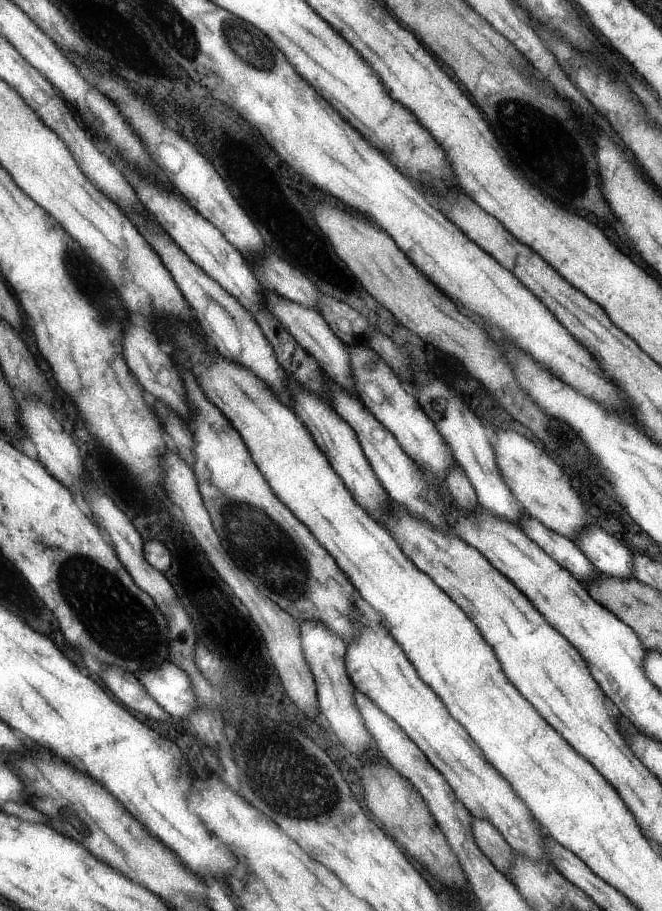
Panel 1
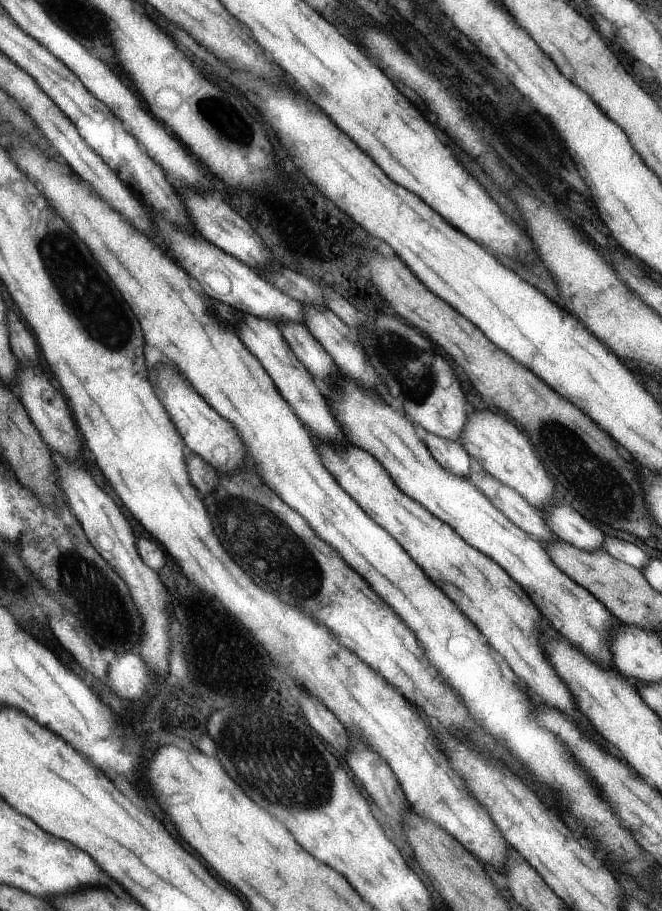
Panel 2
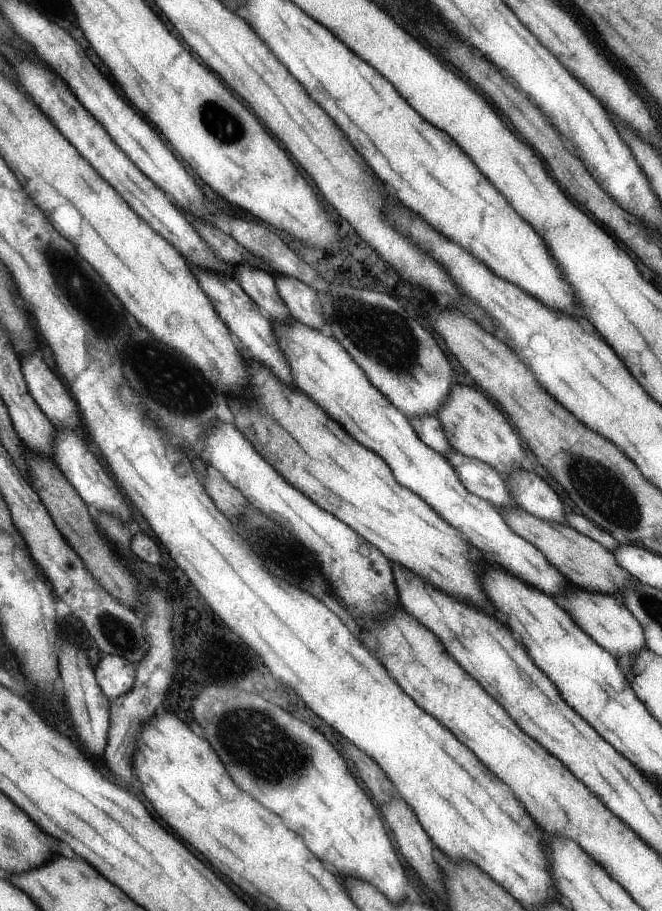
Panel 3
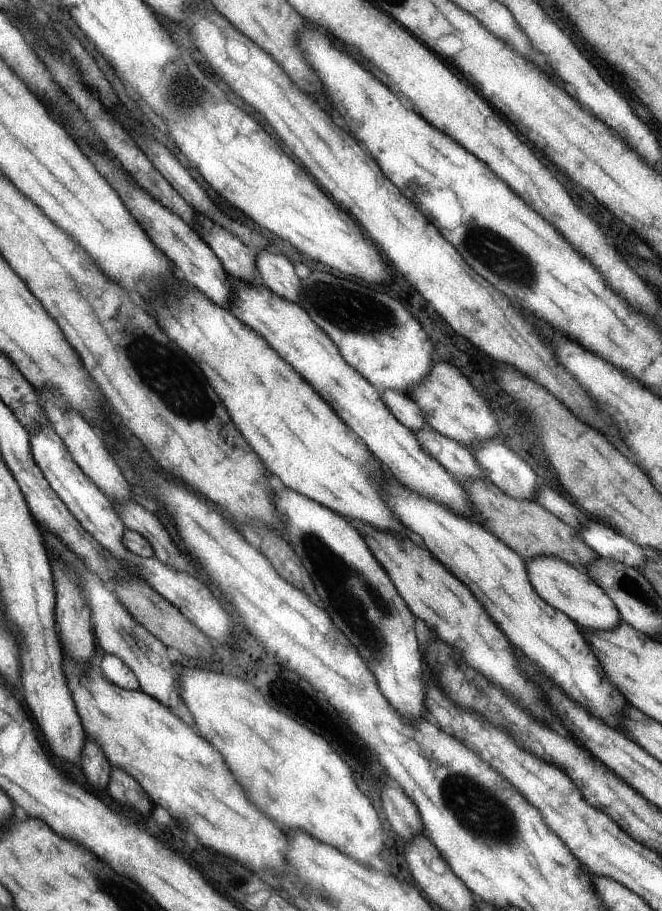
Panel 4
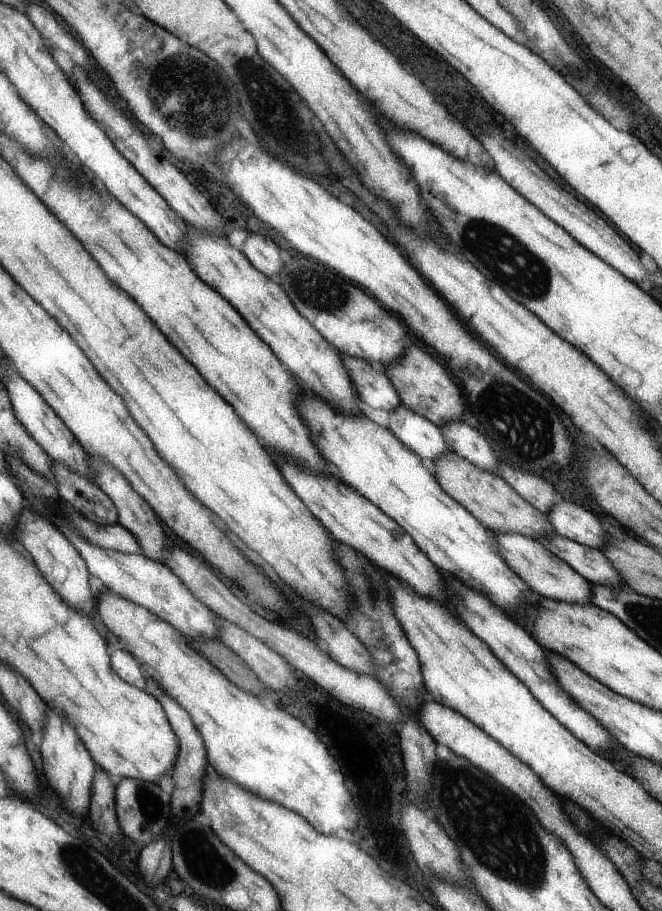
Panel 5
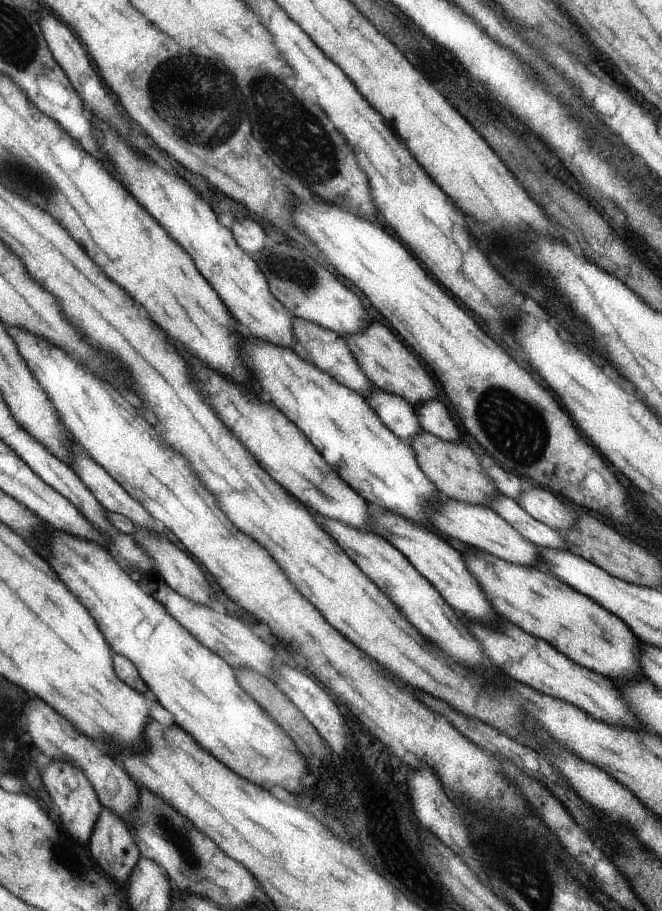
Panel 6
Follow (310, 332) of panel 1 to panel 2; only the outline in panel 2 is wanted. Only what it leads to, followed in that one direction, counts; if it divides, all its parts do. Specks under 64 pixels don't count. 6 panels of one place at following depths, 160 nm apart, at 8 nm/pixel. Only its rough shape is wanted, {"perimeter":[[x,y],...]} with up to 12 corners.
{"perimeter":[[154,214],[176,260],[210,298],[304,323],[302,304],[200,234]]}

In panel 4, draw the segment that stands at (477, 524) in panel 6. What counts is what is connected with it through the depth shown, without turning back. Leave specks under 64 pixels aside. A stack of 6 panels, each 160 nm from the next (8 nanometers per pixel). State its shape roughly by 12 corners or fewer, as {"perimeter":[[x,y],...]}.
{"perimeter":[[555,556],[528,562],[538,594],[584,630],[621,625],[586,568]]}

